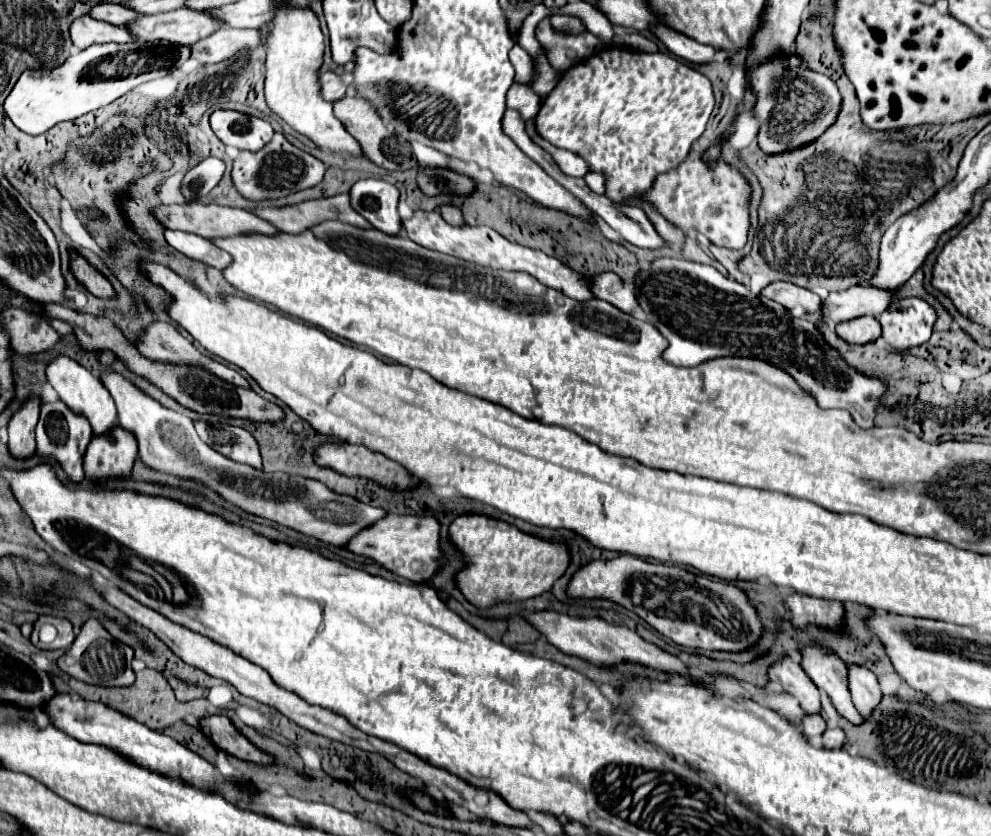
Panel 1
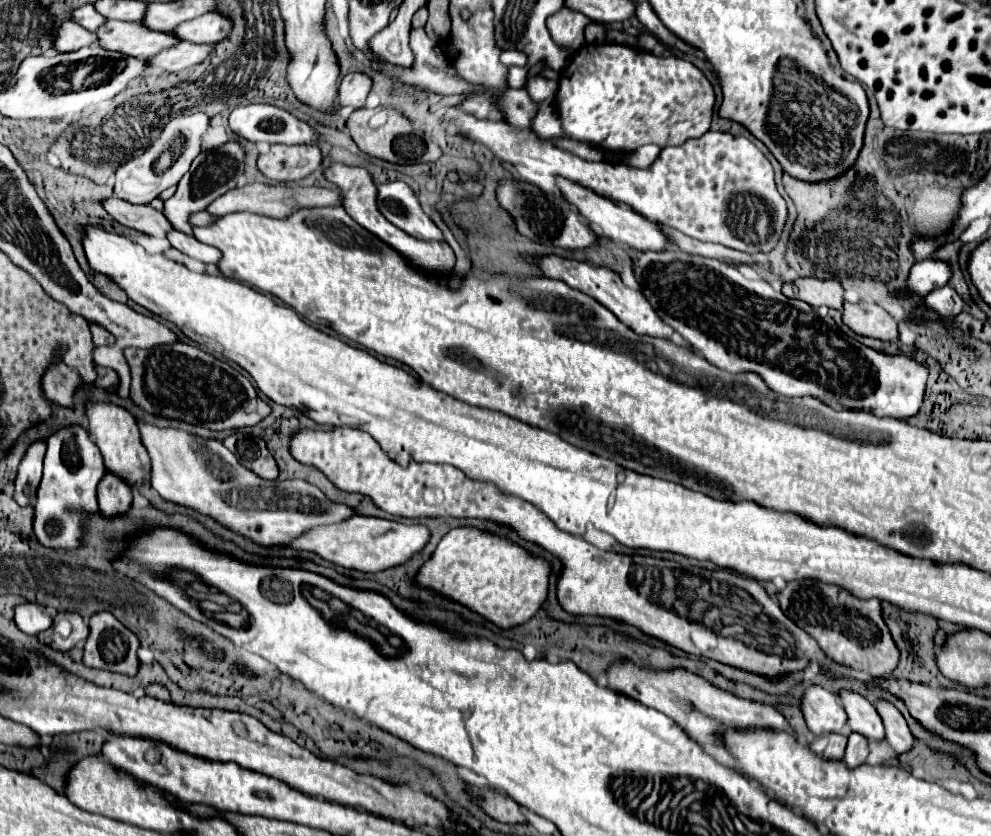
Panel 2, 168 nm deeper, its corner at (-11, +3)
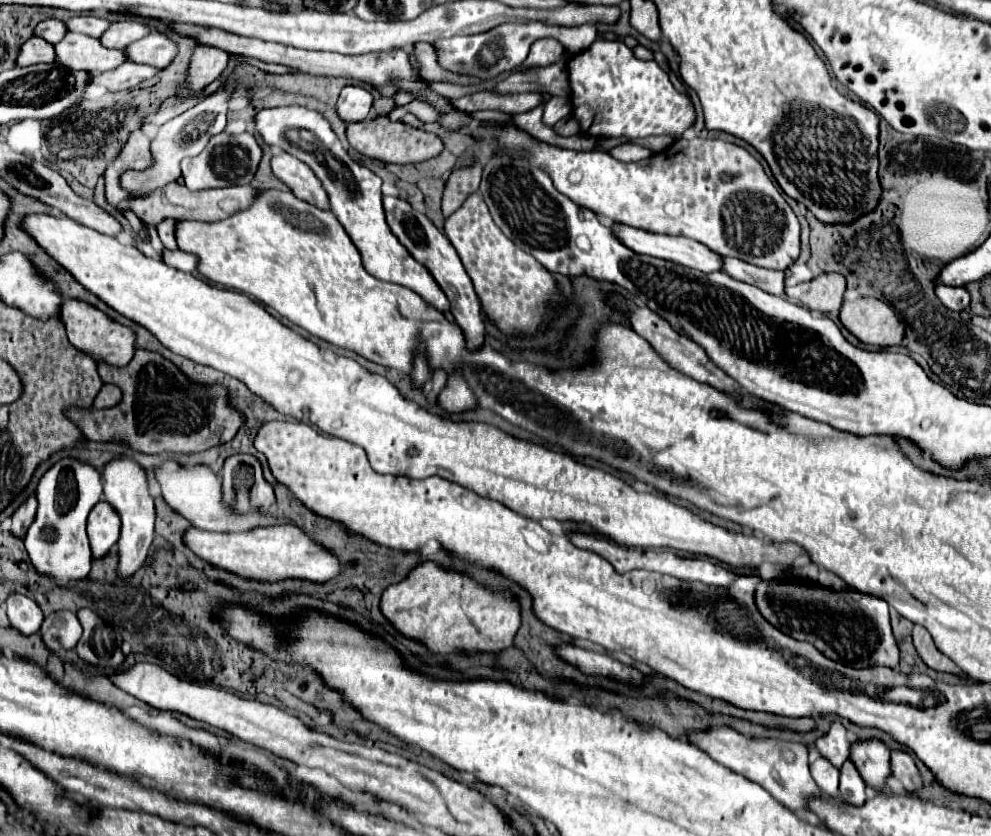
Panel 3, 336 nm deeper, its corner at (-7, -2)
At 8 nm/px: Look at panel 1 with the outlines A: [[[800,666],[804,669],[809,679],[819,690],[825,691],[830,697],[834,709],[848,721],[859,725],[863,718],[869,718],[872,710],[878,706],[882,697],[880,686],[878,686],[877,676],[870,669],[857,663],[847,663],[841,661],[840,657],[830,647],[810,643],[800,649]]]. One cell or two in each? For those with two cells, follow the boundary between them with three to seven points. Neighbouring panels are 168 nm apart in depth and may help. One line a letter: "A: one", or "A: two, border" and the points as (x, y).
A: two, border (845, 664), (844, 669), (846, 671), (846, 682), (850, 697), (855, 709), (862, 718)

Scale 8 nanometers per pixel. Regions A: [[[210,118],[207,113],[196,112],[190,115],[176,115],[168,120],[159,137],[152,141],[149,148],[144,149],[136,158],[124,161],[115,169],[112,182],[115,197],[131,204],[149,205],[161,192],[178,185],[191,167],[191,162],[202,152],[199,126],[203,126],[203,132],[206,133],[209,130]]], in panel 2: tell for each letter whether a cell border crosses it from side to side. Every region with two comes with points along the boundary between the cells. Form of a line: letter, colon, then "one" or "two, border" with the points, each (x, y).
A: one

